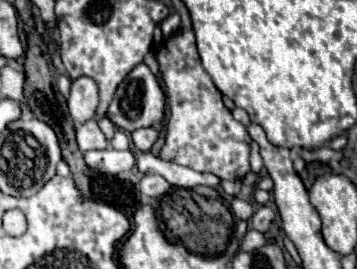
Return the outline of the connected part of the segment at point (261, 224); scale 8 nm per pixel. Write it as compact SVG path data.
M261 206L261 208L253 214L253 218L251 218L249 222L251 222L251 228L253 228L253 230L265 234L265 232L269 230L273 218L275 218L275 212L273 212L269 206Z

